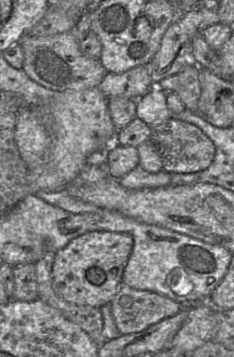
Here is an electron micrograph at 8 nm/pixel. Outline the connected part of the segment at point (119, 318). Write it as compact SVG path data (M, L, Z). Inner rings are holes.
M122 284L111 300L115 324L121 335L137 333L174 316L184 306L156 292Z

